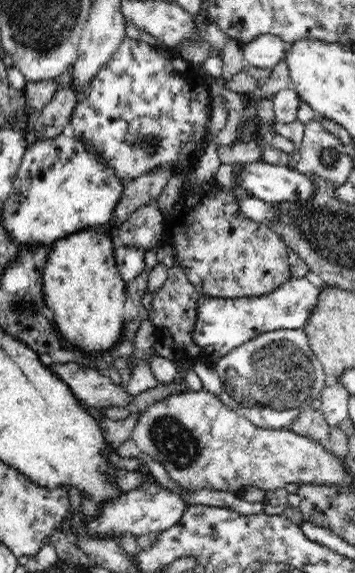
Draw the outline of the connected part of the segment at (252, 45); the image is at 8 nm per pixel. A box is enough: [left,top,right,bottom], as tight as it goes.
[241,34,289,69]

